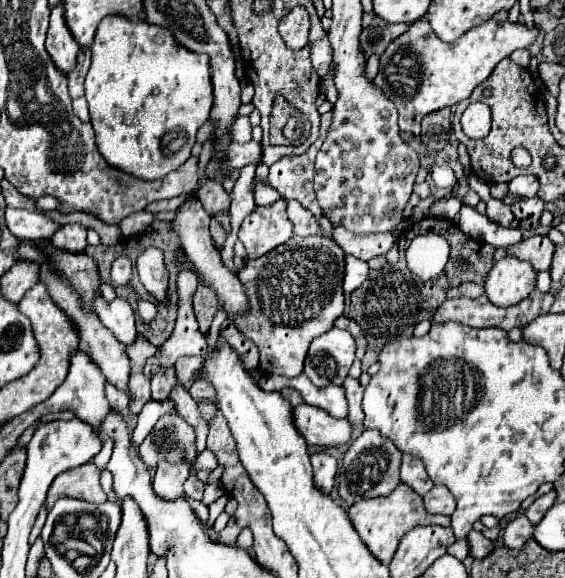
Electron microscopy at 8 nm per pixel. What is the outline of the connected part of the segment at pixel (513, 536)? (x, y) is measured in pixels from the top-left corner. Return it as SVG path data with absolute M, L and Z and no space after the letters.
M518 514L504 526L504 534L502 534L504 546L512 550L520 550L520 546L532 538L532 530L534 526L528 524L528 518L524 518L524 514Z

